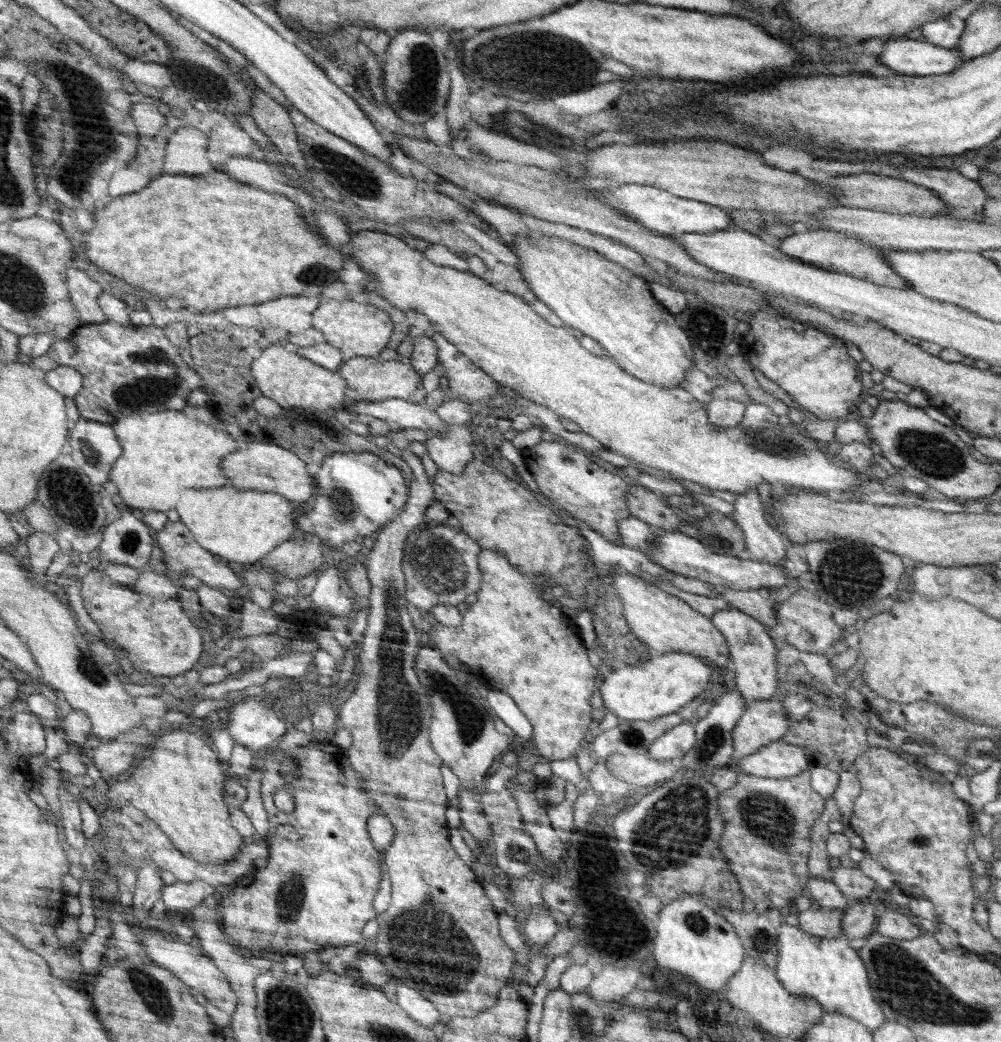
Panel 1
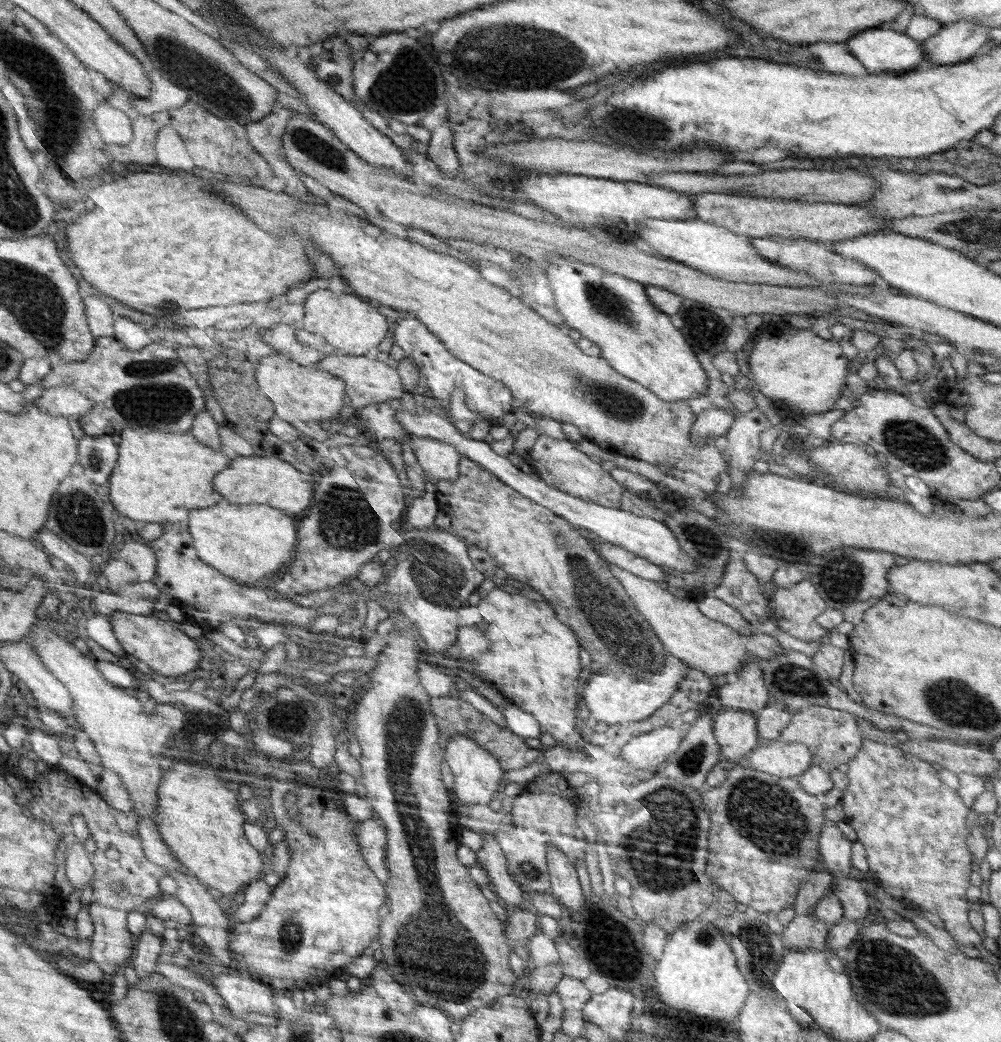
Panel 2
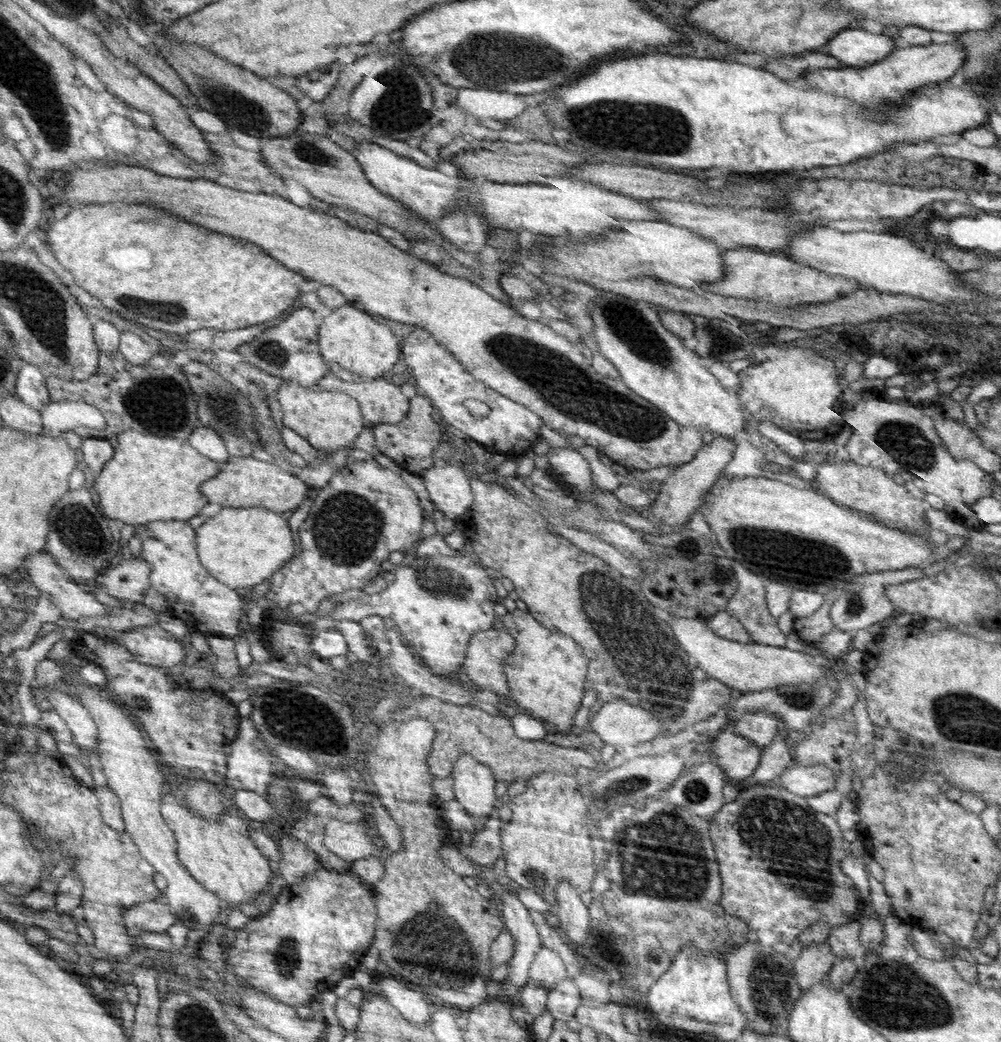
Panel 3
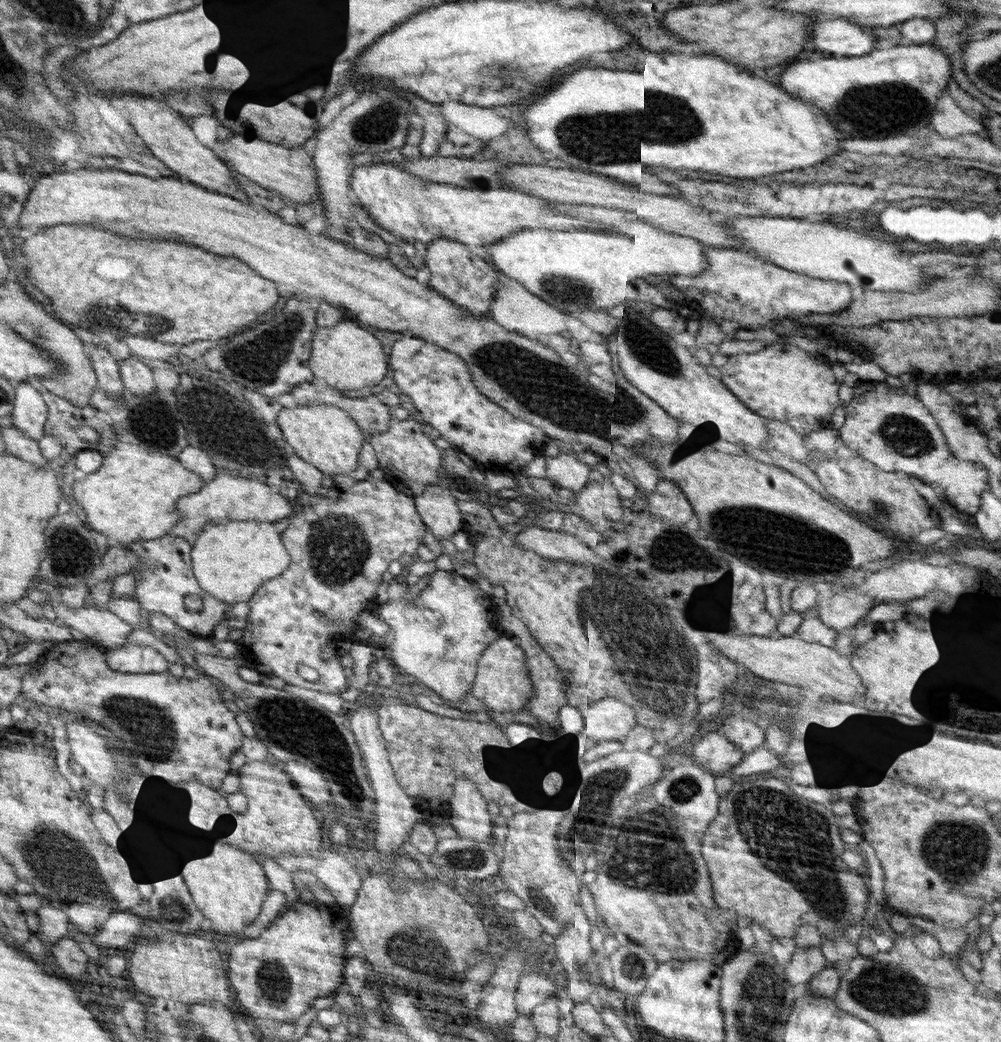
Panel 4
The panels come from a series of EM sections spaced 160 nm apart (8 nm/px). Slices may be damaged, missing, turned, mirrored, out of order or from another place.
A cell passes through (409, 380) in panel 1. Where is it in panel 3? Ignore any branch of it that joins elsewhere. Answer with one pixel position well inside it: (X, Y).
(382, 401)

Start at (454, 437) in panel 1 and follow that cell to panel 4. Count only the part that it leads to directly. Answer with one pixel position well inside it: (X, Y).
(437, 506)

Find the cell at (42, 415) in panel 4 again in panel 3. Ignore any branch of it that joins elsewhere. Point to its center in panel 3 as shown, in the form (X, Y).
(31, 387)

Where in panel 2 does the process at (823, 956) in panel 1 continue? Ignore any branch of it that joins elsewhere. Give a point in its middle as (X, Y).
(815, 982)

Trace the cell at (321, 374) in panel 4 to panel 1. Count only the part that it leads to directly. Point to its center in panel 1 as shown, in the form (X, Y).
(347, 325)

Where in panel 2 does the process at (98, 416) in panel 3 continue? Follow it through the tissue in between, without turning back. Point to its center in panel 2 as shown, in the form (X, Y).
(60, 401)

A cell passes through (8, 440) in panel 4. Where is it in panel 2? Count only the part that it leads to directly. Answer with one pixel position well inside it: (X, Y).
(2, 398)

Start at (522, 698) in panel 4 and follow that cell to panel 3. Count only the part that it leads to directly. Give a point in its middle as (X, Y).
(487, 652)

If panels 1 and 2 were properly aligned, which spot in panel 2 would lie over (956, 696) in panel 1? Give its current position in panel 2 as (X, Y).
(949, 688)

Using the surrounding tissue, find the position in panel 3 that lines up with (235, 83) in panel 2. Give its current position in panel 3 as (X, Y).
(249, 96)

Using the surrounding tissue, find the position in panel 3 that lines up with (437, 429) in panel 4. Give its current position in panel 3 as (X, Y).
(445, 424)

